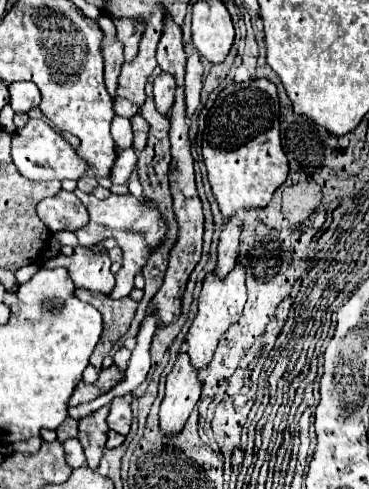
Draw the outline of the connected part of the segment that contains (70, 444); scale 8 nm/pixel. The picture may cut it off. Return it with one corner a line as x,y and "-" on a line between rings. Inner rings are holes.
68,438
64,442
64,448
66,448
66,460
70,462
72,468
80,468
82,464
86,464
86,456
84,456
84,450
82,450
78,438

